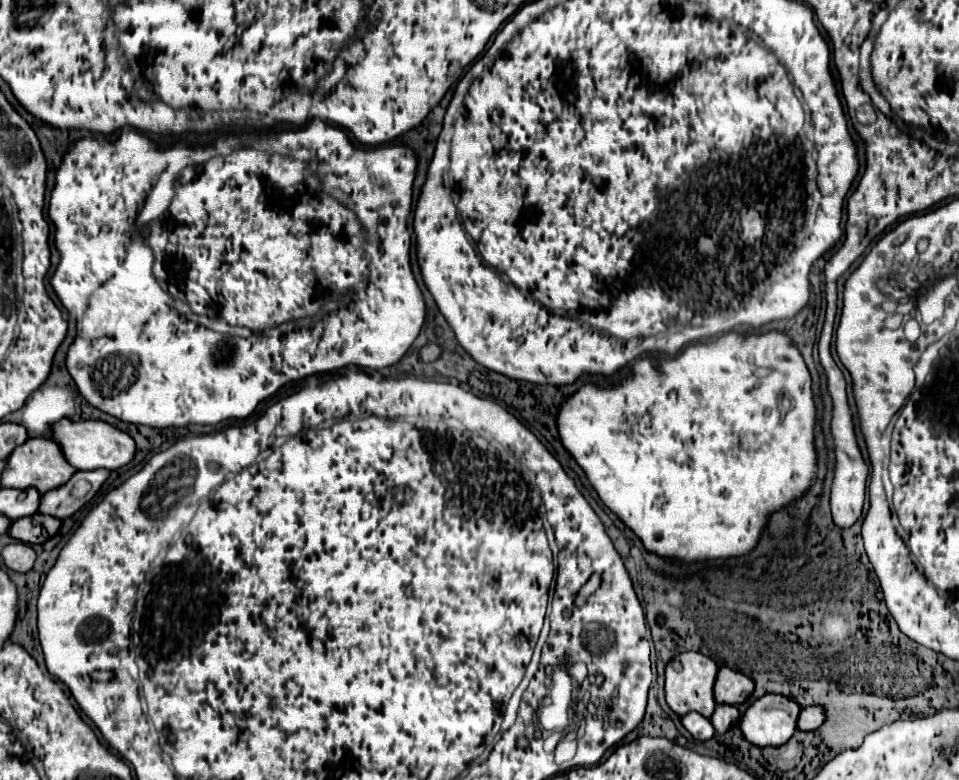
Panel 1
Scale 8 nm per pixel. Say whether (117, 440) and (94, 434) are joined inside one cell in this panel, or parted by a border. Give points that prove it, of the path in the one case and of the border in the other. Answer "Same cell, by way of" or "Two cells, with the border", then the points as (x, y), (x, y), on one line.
Same cell, by way of (106, 434)

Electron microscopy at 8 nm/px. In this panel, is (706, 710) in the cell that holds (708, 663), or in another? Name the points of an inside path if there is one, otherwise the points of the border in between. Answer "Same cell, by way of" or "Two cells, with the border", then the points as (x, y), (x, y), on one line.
Same cell, by way of (706, 687)

